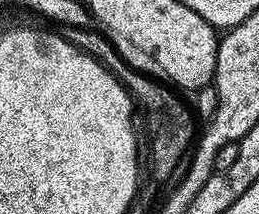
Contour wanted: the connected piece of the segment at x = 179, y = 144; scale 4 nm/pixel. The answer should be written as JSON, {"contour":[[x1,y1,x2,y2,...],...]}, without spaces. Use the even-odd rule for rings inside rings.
{"contour":[[59,27,57,33,62,39,69,41,69,45,81,49,86,55,92,55,104,69,111,72,111,76,114,79,118,79,127,88,127,94,137,104,138,110,139,107,143,110,143,119,147,122,147,147,151,150,152,177,155,179,167,179,171,174,174,176,180,170,181,164,184,162,185,156,188,154,189,148,197,135,197,127,195,131,196,120,193,118,192,108,188,104,186,107,174,95,176,92,170,86,160,82,158,78,155,78,156,80,150,79,149,76,142,75,139,71,134,71,115,52,114,45,110,43,112,40,102,30,99,30,100,32,95,30,91,27]]}

